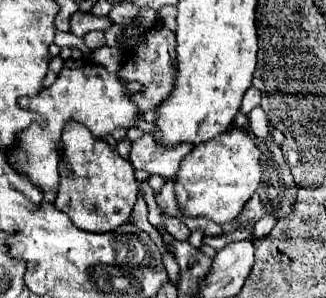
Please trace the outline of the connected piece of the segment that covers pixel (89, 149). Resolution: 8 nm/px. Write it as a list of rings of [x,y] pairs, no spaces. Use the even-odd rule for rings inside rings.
[[[68,122],[62,132],[62,160],[60,160],[60,190],[54,206],[68,214],[68,218],[88,232],[110,232],[128,222],[132,206],[138,196],[134,168],[116,150],[94,138],[88,128],[78,122]]]

